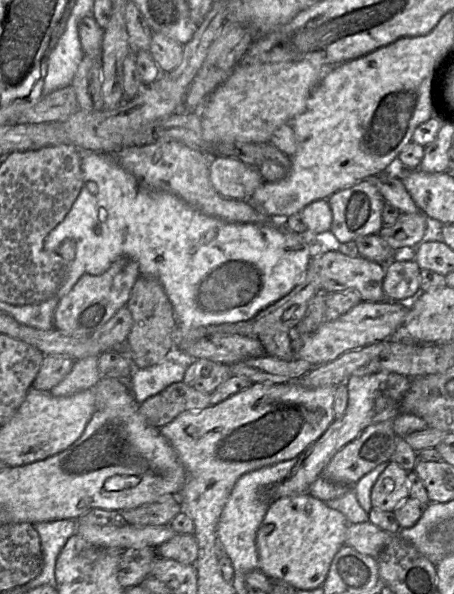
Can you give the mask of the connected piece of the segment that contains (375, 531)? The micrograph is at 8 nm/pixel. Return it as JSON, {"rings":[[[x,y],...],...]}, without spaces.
{"rings":[[[369,520],[363,523],[349,524],[345,545],[356,551],[377,558],[383,548],[391,541],[392,534],[380,529]]]}

